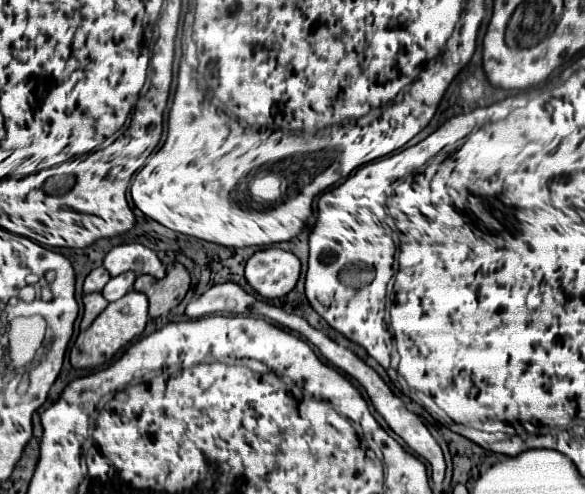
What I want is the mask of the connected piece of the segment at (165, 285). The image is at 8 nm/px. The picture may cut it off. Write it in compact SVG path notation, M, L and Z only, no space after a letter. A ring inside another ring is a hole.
M171 263L167 265L167 275L165 279L153 279L147 275L139 275L133 289L141 291L149 299L149 315L151 317L161 317L167 315L173 307L181 303L185 293L189 291L191 277L185 265L181 263Z

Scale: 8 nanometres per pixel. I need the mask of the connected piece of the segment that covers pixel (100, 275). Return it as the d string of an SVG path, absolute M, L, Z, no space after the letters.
M97 267L97 269L93 269L93 271L85 277L85 287L83 287L83 291L85 291L85 293L101 291L101 289L107 285L109 279L111 279L111 275L107 273L107 269Z

